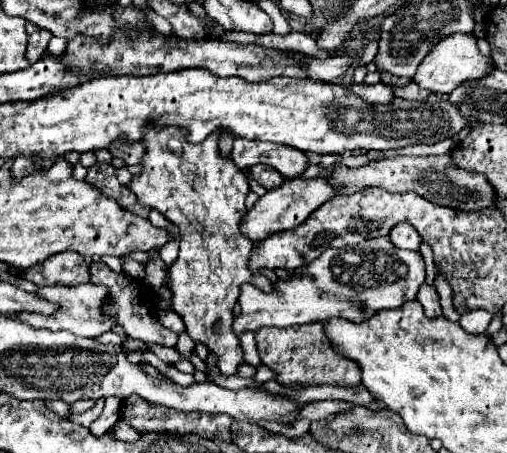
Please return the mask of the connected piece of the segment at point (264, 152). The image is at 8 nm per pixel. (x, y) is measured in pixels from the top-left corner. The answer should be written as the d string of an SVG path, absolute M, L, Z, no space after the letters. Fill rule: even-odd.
M249 139L233 141L231 159L239 169L249 169L257 163L263 163L283 173L285 179L301 175L309 167L309 159L303 151L295 151L277 143L251 143Z

